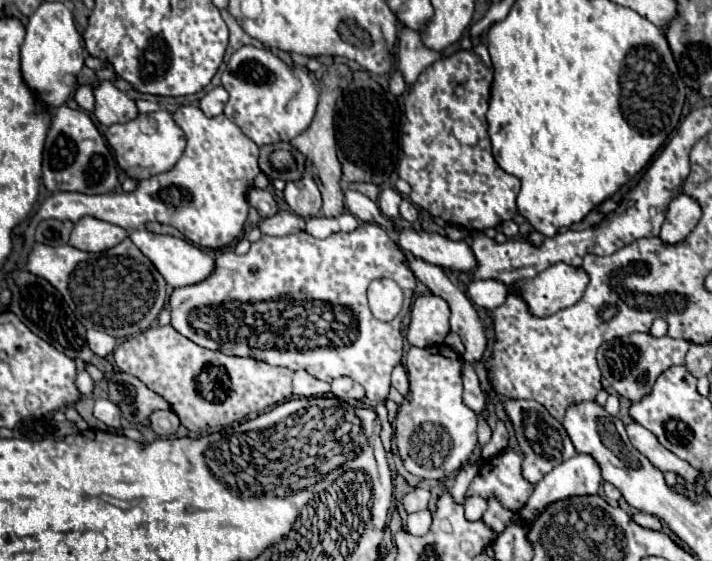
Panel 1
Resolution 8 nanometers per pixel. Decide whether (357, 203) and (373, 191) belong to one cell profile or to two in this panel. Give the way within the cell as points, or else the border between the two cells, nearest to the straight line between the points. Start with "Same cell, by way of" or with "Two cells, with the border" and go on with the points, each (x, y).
Two cells, with the border (348, 186), (350, 189), (360, 191), (360, 193), (366, 195), (368, 199), (377, 202)

